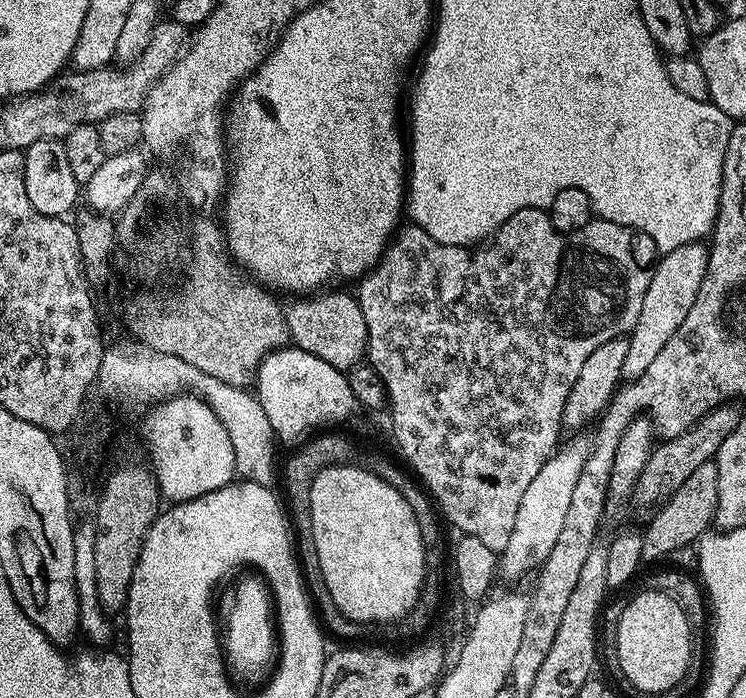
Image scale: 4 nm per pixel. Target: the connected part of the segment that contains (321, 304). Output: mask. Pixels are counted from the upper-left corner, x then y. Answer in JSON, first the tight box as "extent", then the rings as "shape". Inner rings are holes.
{"extent":[287,294,368,370],"shape":[[[332,294],[309,299],[312,300],[309,304],[298,304],[292,309],[287,309],[291,341],[303,352],[314,354],[314,358],[322,358],[322,362],[330,362],[330,366],[351,370],[365,359],[368,350],[366,318],[355,295],[328,295]]]}

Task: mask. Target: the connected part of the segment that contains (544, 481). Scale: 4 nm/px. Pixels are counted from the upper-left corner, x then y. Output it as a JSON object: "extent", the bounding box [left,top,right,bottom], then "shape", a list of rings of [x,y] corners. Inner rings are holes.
{"extent":[498,448,585,580],"shape":[[[572,448],[556,456],[541,465],[538,474],[534,476],[534,482],[526,486],[522,502],[518,502],[518,515],[514,518],[514,530],[510,530],[510,542],[506,542],[504,551],[498,556],[499,575],[504,575],[508,580],[520,580],[527,572],[535,573],[546,562],[546,558],[550,558],[554,542],[558,542],[558,533],[562,530],[562,522],[566,520],[570,494],[574,492],[574,482],[578,480],[585,453]]]}

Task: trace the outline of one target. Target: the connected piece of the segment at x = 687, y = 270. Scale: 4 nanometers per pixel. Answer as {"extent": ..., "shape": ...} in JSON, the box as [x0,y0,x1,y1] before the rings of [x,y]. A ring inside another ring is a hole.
{"extent":[625,244,708,374],"shape":[[[683,244],[665,253],[656,262],[646,298],[642,298],[642,314],[638,314],[638,322],[627,337],[625,373],[639,374],[651,362],[654,354],[658,354],[658,350],[662,350],[662,346],[675,334],[682,324],[682,318],[686,318],[690,312],[690,306],[694,306],[694,298],[707,269],[708,251],[702,244]]]}

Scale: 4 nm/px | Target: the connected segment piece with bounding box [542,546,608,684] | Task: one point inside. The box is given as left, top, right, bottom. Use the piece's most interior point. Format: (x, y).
(572, 652)

